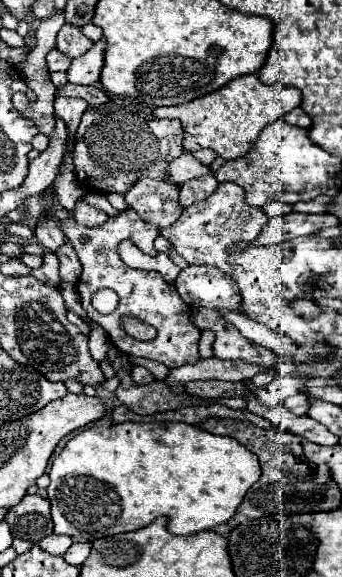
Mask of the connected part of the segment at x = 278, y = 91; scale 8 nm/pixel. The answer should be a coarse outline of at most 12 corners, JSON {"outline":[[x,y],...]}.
{"outline":[[255,73],[155,117],[183,123],[185,151],[225,161],[301,105],[301,91]]}

